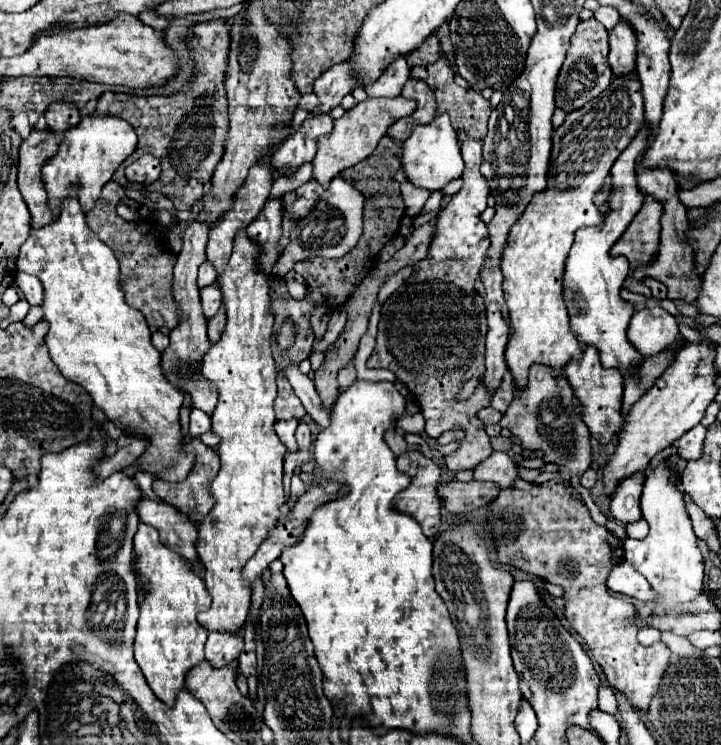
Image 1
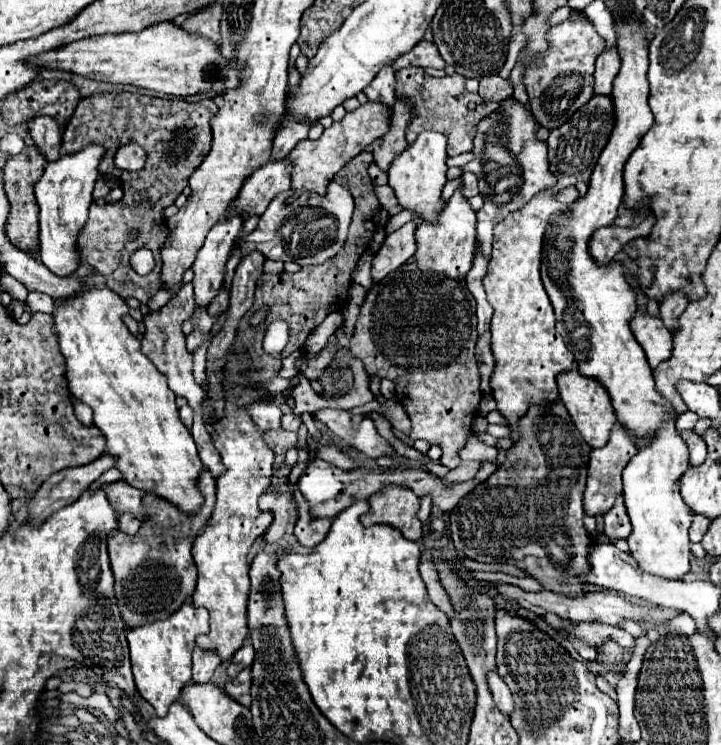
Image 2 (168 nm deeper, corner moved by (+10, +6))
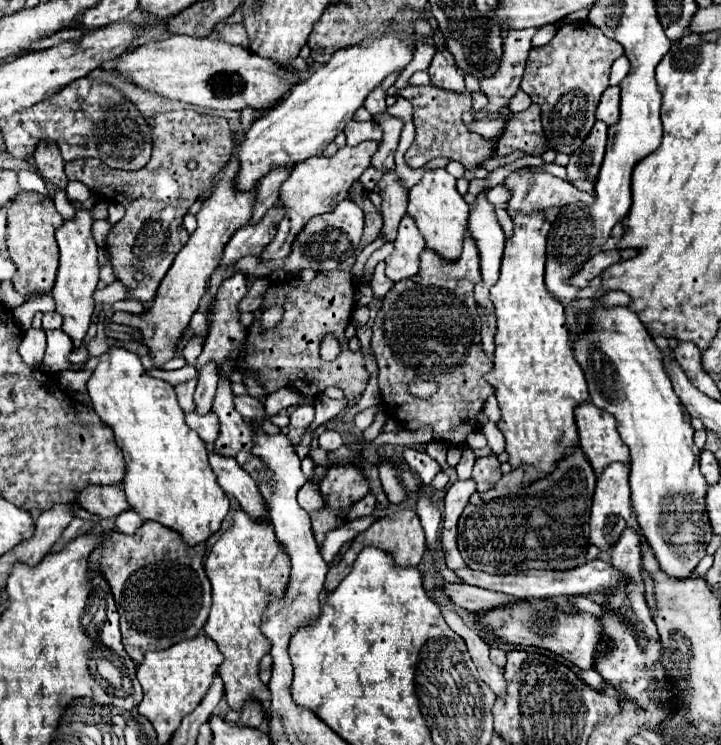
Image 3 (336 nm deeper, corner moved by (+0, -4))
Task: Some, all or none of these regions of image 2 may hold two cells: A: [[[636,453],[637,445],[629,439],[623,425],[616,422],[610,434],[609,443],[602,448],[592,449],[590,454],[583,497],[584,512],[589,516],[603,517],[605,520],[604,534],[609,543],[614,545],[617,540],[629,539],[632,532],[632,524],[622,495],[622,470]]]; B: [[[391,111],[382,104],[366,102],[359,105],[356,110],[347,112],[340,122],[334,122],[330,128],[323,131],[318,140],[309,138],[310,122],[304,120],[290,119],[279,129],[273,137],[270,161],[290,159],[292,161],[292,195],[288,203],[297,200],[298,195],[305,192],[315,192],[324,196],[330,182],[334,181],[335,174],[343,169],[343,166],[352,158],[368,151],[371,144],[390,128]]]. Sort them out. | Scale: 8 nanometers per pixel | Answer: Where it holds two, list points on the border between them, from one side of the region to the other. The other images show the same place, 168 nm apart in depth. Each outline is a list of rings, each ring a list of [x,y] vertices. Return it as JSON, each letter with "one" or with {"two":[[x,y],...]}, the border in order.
{"A":{"two":[[621,495],[619,494],[615,498],[613,505],[603,516]]},"B":{"two":[[308,138],[301,139],[290,150],[286,156],[287,158]]}}

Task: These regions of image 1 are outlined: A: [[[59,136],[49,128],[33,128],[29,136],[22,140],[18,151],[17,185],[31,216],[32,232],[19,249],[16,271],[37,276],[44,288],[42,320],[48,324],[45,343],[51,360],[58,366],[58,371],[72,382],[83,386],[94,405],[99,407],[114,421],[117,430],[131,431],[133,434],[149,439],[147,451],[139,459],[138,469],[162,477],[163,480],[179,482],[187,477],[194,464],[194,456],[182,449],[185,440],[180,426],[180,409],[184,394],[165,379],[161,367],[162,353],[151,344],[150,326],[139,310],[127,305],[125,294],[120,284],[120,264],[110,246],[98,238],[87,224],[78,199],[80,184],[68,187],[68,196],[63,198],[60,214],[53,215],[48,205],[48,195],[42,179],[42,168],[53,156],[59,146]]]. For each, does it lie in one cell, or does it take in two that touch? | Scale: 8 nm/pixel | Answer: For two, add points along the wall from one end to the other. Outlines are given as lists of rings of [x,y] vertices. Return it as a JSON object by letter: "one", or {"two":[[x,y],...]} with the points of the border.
{"A":{"two":[[57,216],[52,223],[32,229]]}}

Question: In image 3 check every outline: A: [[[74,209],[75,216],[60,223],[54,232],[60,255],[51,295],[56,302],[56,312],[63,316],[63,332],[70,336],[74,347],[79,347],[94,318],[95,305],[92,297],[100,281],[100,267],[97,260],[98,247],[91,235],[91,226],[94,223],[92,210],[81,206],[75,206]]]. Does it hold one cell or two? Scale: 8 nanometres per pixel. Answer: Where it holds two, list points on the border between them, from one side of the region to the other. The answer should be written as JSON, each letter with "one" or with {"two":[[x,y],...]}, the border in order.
{"A":"one"}

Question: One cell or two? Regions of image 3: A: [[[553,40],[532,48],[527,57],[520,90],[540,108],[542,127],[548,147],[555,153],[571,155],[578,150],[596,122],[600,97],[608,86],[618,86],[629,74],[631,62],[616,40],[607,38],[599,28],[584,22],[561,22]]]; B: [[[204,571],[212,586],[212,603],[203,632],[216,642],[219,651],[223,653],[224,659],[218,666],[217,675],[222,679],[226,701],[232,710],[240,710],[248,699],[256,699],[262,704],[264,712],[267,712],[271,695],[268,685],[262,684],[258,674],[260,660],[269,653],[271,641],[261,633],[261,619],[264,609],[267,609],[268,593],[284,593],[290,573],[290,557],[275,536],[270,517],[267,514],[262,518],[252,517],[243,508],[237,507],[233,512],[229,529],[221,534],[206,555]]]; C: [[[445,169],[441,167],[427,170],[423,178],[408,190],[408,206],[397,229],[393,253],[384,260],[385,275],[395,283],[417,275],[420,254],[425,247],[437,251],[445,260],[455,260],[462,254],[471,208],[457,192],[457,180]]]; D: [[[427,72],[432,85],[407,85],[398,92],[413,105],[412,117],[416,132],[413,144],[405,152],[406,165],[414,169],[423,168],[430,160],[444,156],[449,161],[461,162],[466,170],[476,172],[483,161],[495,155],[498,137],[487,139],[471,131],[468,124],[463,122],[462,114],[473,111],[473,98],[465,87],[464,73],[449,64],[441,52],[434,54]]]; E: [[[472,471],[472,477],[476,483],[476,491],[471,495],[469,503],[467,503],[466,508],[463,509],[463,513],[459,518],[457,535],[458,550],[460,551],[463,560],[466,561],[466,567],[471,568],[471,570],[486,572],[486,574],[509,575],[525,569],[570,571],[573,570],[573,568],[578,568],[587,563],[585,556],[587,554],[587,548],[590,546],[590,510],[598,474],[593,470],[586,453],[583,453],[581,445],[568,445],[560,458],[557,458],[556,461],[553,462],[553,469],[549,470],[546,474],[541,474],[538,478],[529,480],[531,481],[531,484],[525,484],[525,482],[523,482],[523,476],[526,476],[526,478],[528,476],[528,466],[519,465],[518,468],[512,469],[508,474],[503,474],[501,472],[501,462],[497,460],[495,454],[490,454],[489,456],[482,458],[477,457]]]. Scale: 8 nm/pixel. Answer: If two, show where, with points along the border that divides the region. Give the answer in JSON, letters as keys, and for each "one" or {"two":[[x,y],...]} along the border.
{"A":{"two":[[623,55],[620,55],[610,65],[608,73],[608,83],[610,85]]},"B":"one","C":{"two":[[406,212],[416,225],[426,246]]},"D":{"two":[[432,85],[455,91],[465,89]]},"E":{"two":[[503,474],[485,491],[476,491]]}}

